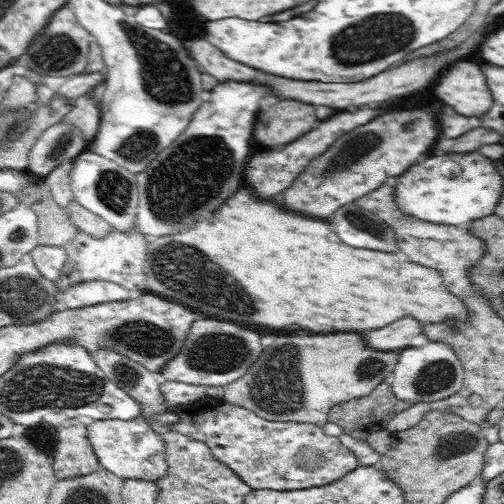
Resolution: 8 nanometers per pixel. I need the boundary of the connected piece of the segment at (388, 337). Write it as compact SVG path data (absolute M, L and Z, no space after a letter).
M404 316L380 330L366 330L364 338L372 342L372 348L382 351L398 351L414 346L414 338L422 334L422 326L416 318Z

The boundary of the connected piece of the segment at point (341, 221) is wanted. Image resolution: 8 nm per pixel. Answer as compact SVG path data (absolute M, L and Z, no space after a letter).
M354 203L338 208L328 222L344 244L380 252L400 253L398 238L382 218Z

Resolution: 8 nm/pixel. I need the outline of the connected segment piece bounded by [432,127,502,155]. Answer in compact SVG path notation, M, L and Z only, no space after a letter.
M476 127L458 138L452 138L452 140L446 140L442 136L440 138L440 146L436 146L436 150L432 150L432 154L442 154L440 150L444 150L444 153L450 153L452 150L454 150L454 153L478 151L480 146L484 146L485 144L501 143L502 139L500 138L502 138L502 134L492 129Z

